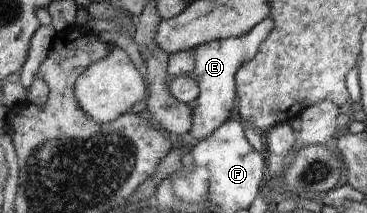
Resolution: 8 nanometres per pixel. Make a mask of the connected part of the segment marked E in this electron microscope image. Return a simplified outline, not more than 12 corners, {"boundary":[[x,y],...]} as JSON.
{"boundary":[[274,29],[248,33],[194,47],[199,96],[190,135],[210,137],[231,117],[235,73]]}

